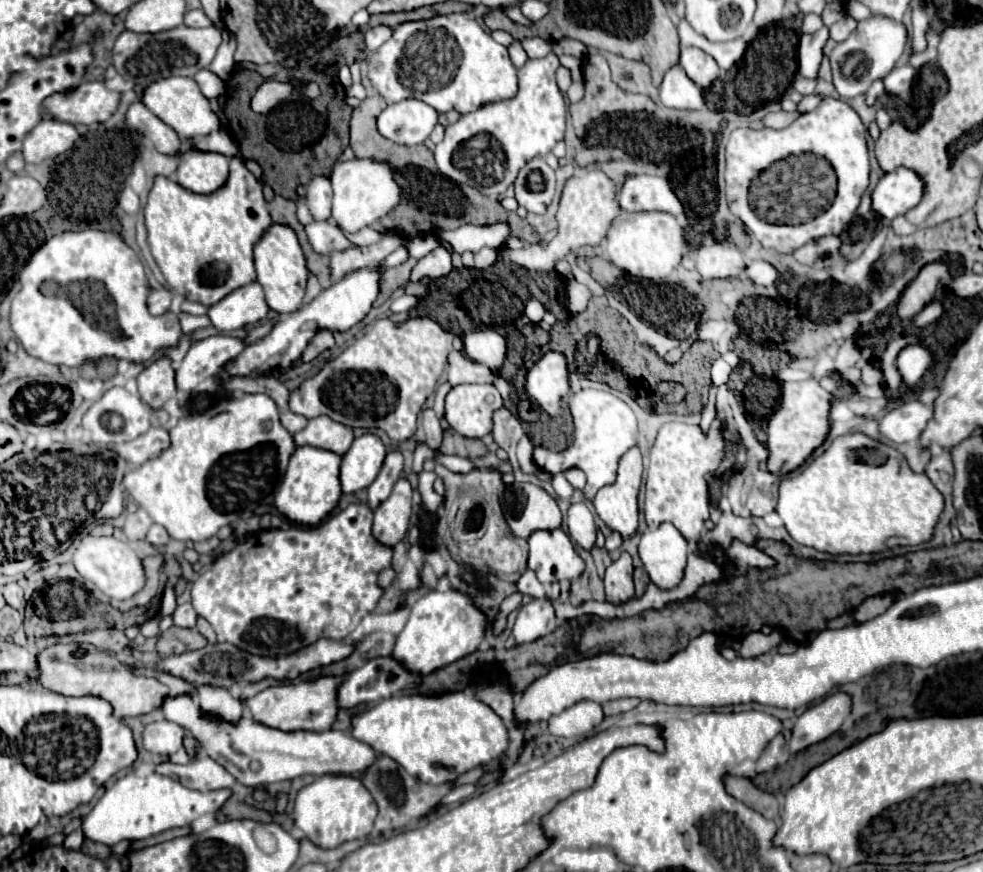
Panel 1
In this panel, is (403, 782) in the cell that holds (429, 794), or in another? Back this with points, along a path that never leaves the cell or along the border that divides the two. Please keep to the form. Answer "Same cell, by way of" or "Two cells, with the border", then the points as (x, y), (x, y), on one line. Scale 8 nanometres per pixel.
Same cell, by way of (416, 790)

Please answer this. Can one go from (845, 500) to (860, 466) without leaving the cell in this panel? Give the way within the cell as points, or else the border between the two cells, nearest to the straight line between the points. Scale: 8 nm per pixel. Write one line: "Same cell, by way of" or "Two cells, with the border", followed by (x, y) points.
Same cell, by way of (862, 486)

